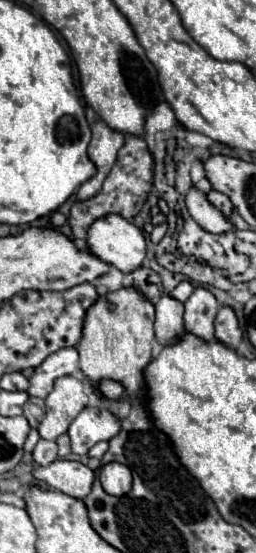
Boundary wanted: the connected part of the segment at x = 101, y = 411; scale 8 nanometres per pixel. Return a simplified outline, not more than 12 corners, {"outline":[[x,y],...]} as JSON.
{"outline":[[84,407],[68,427],[72,453],[86,455],[120,431],[104,407]]}

